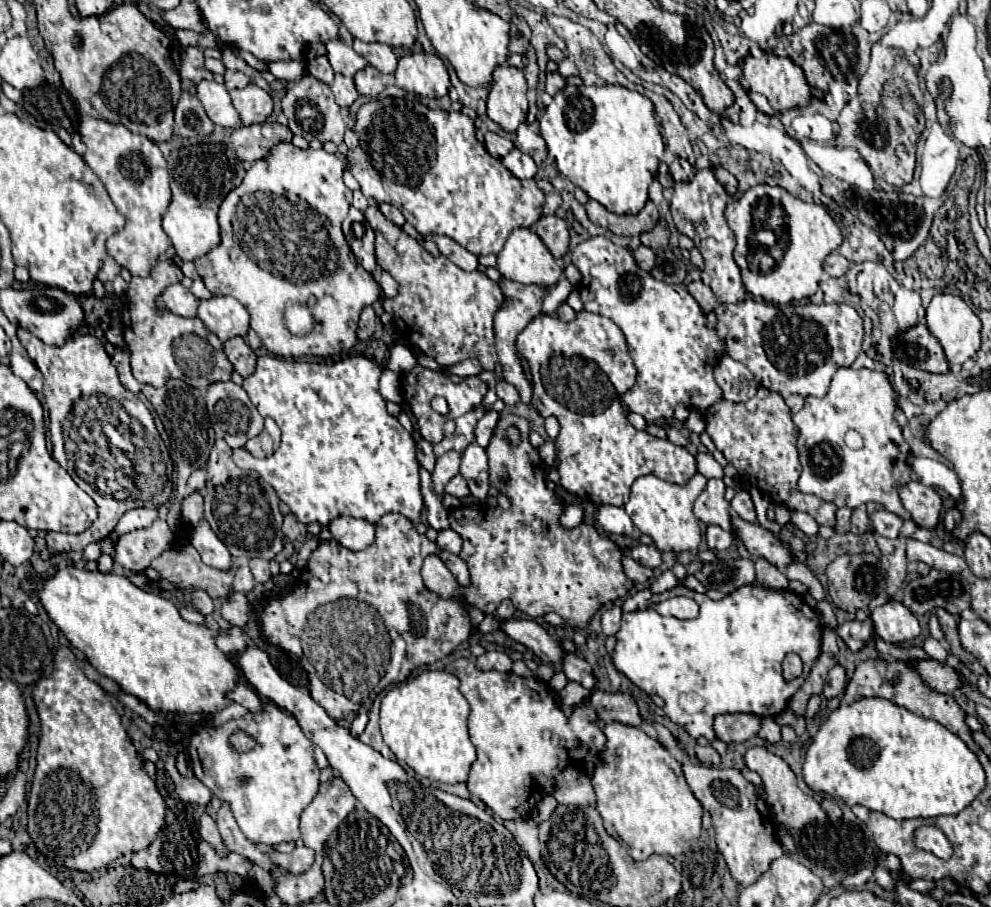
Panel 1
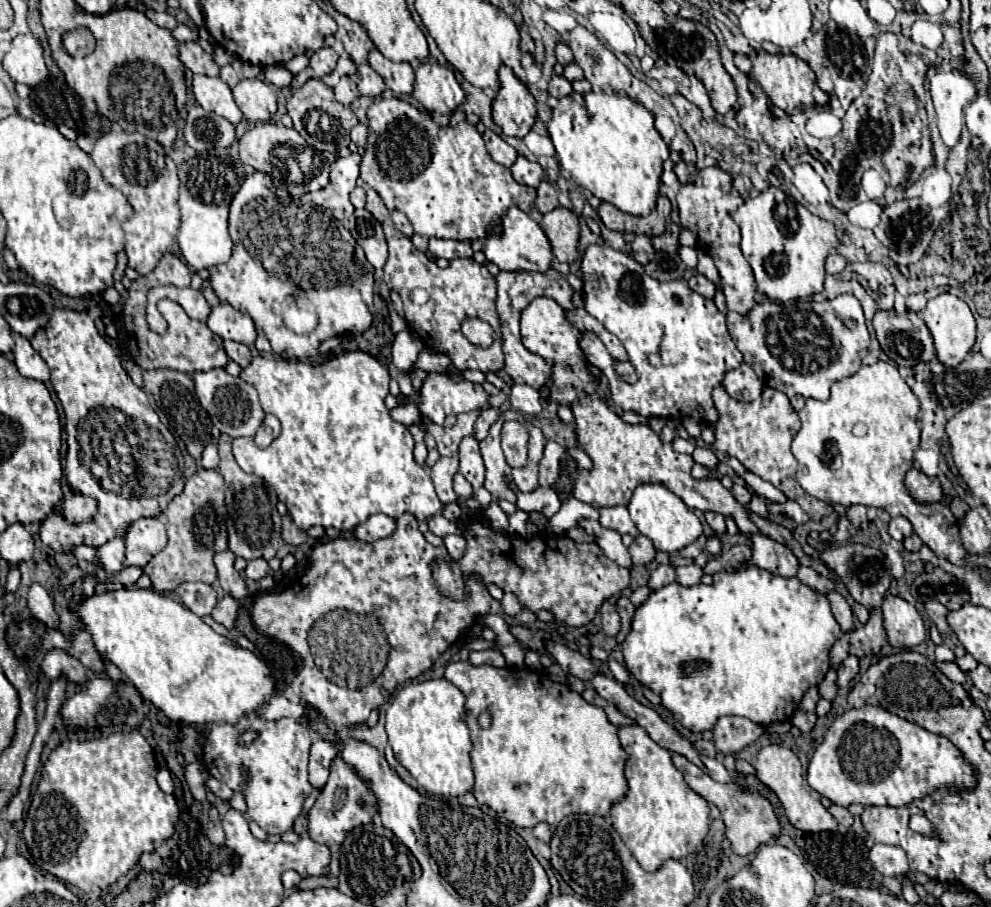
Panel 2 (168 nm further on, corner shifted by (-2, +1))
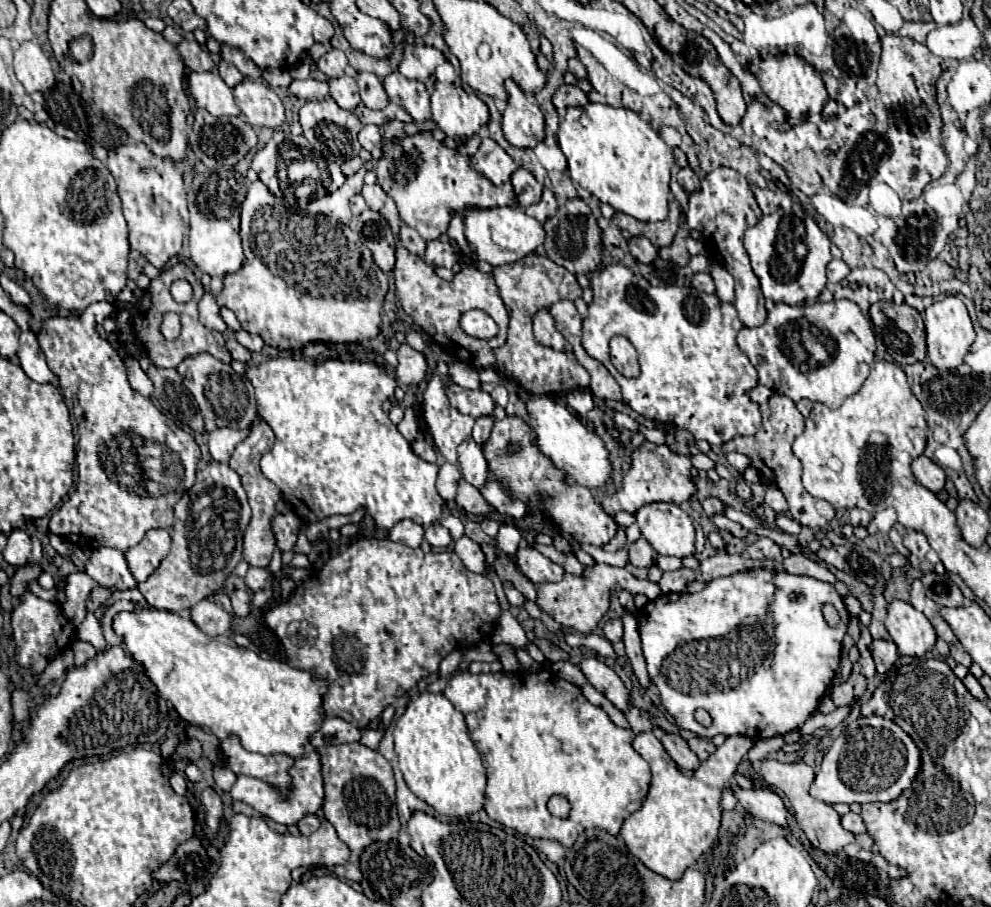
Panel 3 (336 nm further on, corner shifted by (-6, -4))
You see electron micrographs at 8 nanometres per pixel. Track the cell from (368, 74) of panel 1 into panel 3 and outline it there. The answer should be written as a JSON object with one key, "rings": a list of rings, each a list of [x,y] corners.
{"rings":[[[359,73],[357,75],[357,85],[359,85],[361,99],[369,109],[383,109],[389,103],[389,99],[385,95],[385,89],[383,89],[383,83],[377,79],[377,75]]]}

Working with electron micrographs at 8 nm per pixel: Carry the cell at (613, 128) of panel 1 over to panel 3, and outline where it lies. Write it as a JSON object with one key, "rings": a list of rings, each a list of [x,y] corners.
{"rings":[[[603,103],[569,107],[559,123],[557,141],[567,157],[571,181],[591,191],[601,203],[609,203],[615,211],[639,221],[663,221],[667,217],[669,171],[675,164],[674,155],[639,113]]]}

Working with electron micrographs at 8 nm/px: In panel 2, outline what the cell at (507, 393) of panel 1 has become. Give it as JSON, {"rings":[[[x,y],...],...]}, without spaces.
{"rings":[[[515,384],[511,388],[511,404],[517,412],[523,412],[527,416],[539,416],[543,406],[541,406],[541,396],[537,390],[533,390],[531,386],[519,386]]]}

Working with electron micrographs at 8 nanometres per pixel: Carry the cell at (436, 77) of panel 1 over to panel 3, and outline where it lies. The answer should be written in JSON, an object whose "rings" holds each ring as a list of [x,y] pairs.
{"rings":[[[435,81],[431,91],[431,117],[447,137],[469,139],[481,125],[487,125],[489,111],[475,95],[467,95],[461,87]]]}

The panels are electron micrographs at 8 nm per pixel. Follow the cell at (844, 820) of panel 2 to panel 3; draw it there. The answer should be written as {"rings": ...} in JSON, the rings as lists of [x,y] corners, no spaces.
{"rings":[[[847,813],[847,815],[843,815],[841,817],[841,825],[843,825],[843,829],[847,829],[847,831],[851,831],[851,833],[863,833],[865,831],[865,823],[863,823],[863,819],[857,815],[857,813]]]}

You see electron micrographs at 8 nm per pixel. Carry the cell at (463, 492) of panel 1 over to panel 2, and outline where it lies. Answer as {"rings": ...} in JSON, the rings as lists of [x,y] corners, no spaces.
{"rings":[[[455,474],[455,478],[453,478],[453,490],[455,490],[455,494],[459,496],[459,500],[467,500],[467,498],[471,498],[471,494],[473,494],[473,488],[471,488],[471,484],[463,478],[463,474]]]}

